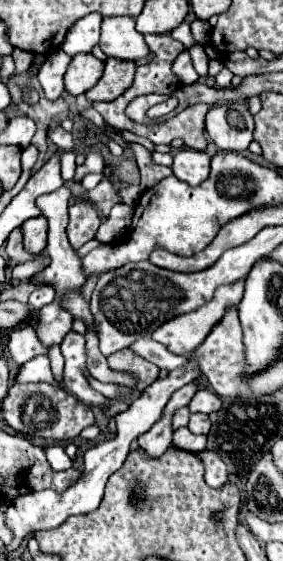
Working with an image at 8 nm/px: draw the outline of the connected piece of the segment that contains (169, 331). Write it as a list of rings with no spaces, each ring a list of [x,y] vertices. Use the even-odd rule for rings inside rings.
[[[244,279],[242,283],[234,283],[234,287],[220,287],[206,307],[168,319],[152,333],[152,339],[176,355],[188,355],[198,343],[202,343],[202,339],[206,339],[210,327],[222,319],[222,311],[226,311],[230,303],[238,305],[238,299],[242,299],[242,287]]]

